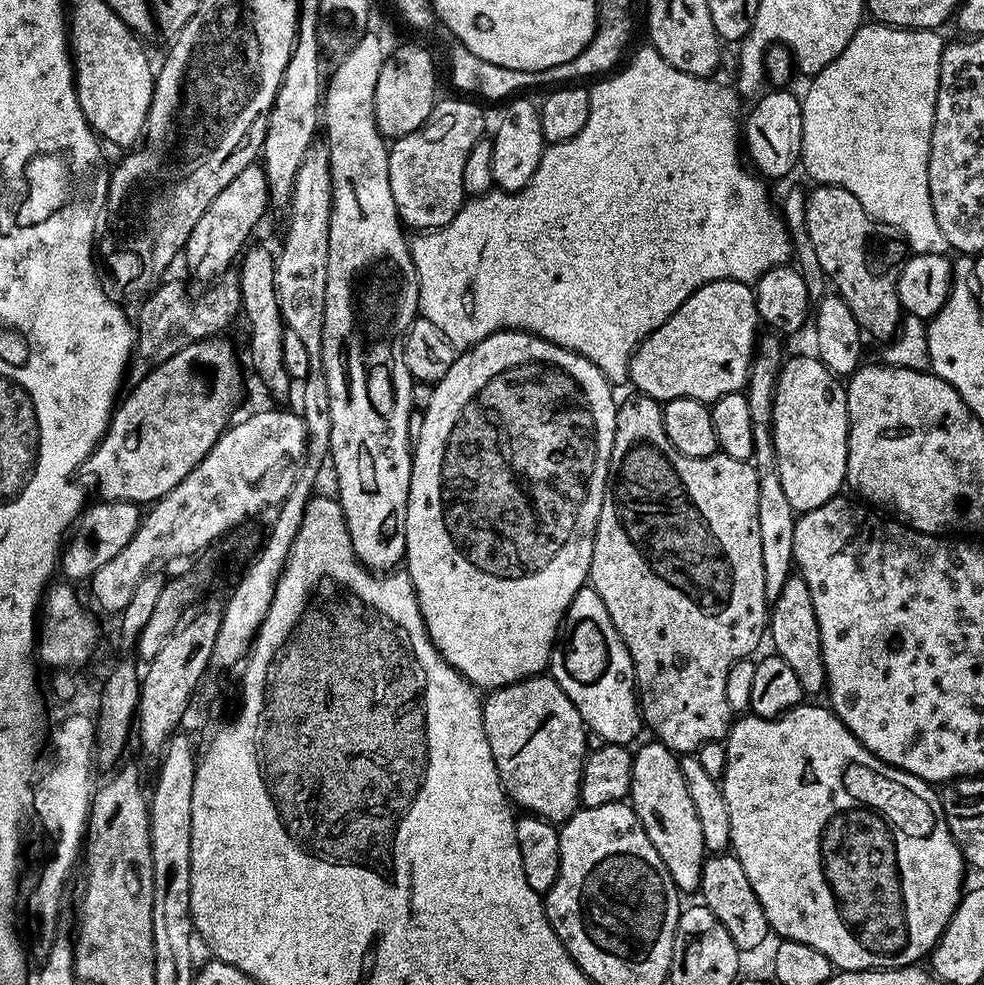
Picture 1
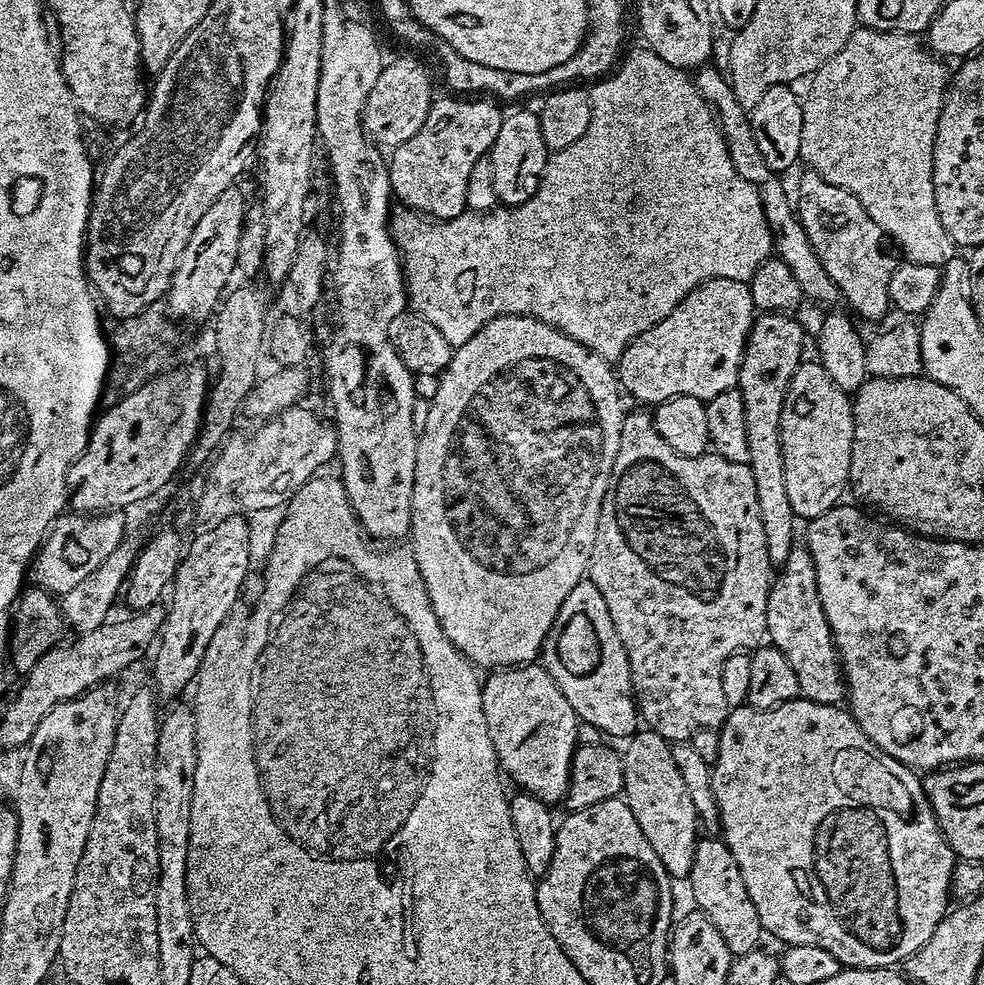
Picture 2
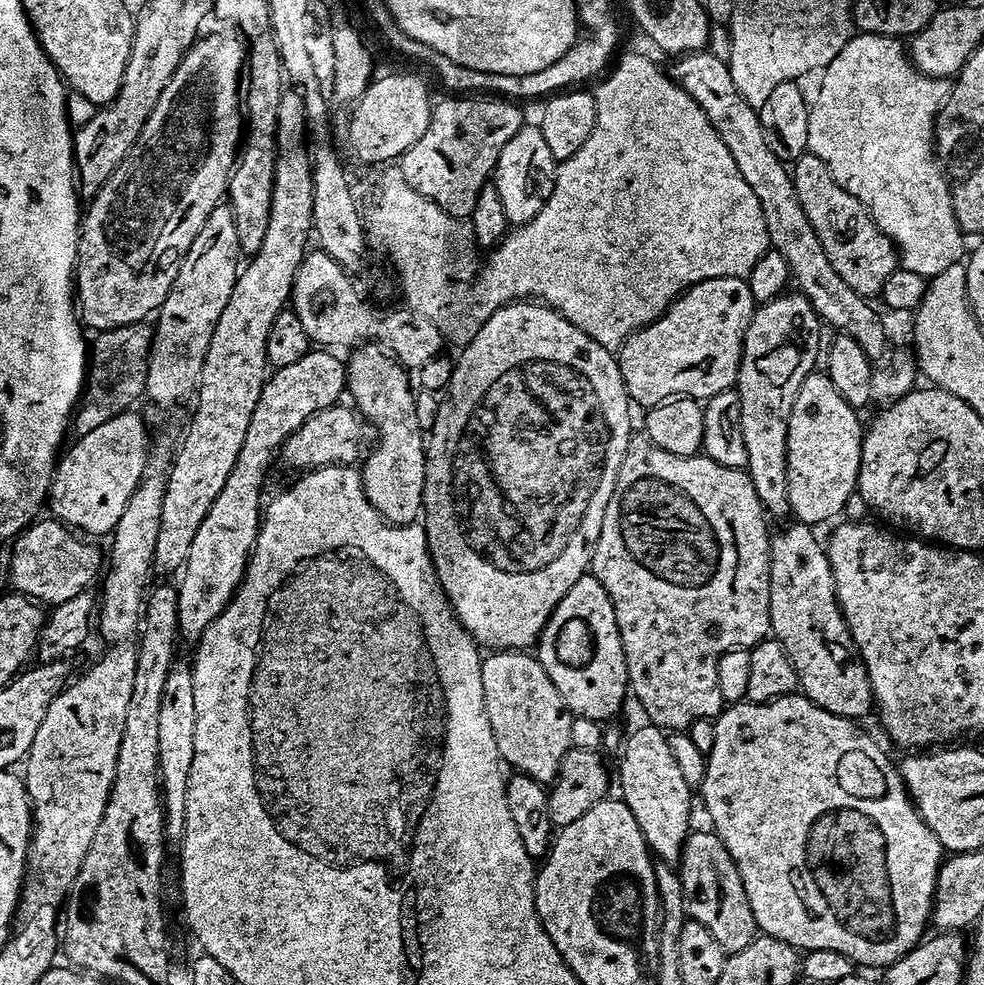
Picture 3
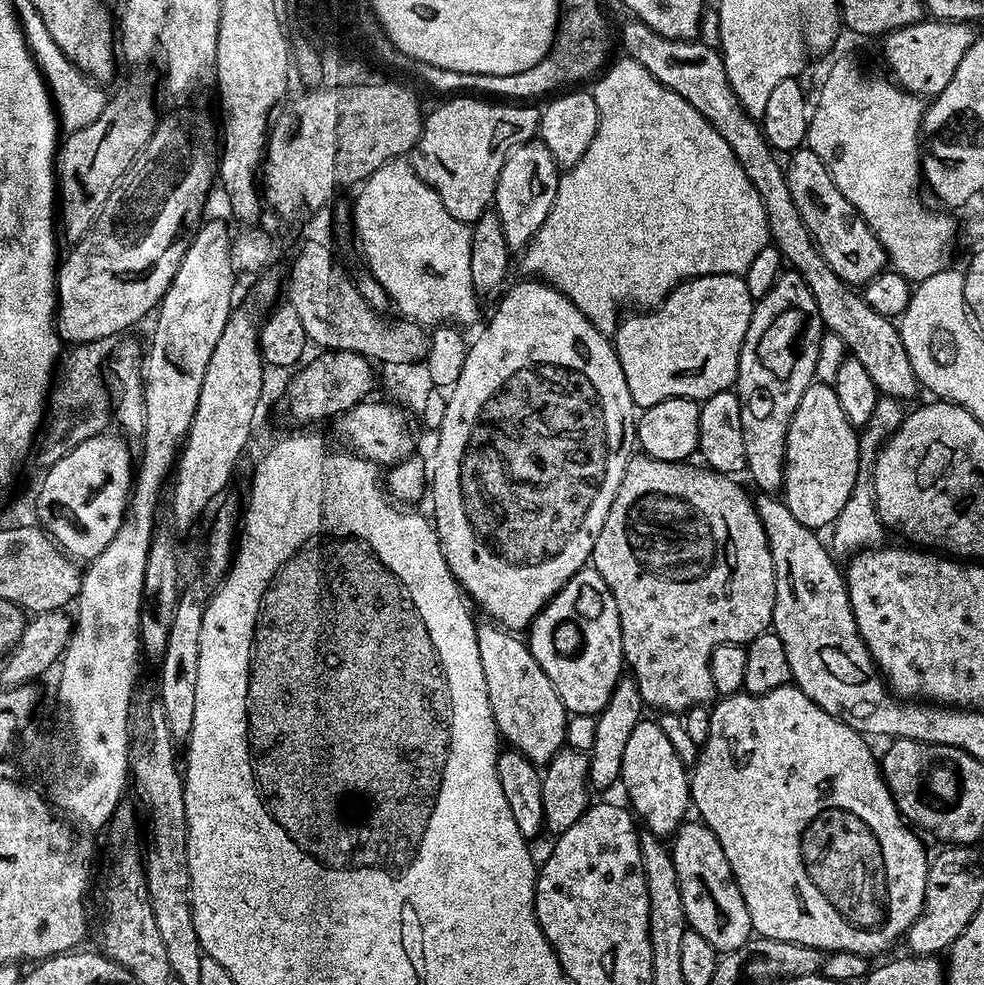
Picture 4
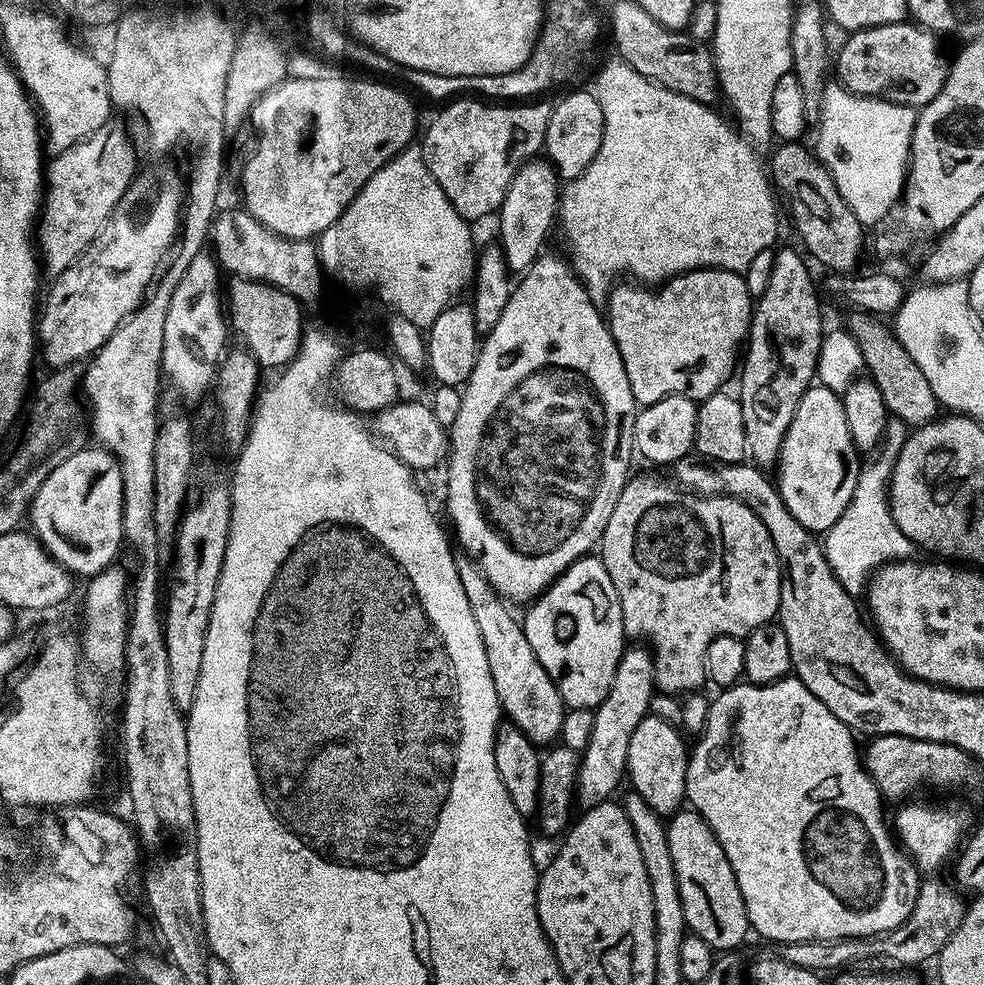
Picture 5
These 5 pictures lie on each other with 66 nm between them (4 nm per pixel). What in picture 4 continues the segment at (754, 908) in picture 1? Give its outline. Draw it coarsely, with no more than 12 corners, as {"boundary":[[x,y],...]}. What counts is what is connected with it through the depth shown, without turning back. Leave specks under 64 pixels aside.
{"boundary":[[702,822],[670,840],[691,931],[717,953],[753,935],[718,838]]}

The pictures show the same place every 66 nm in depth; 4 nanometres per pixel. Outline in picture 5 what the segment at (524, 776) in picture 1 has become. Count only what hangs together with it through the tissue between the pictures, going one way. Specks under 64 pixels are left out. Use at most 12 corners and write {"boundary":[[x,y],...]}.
{"boundary":[[456,556],[503,715],[551,745],[566,711],[511,607]]}

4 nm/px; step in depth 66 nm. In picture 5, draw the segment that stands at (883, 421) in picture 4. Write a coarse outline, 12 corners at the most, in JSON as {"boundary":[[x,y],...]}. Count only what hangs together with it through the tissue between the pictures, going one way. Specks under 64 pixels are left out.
{"boundary":[[889,415],[854,494],[822,543],[859,597],[877,568],[909,559],[888,481],[909,425]]}

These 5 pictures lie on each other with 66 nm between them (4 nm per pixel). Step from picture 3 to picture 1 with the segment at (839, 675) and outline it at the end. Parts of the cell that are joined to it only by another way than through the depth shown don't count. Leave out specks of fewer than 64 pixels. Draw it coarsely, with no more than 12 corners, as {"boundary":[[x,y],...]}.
{"boundary":[[789,576],[770,604],[770,640],[806,694],[826,688],[818,618]]}

